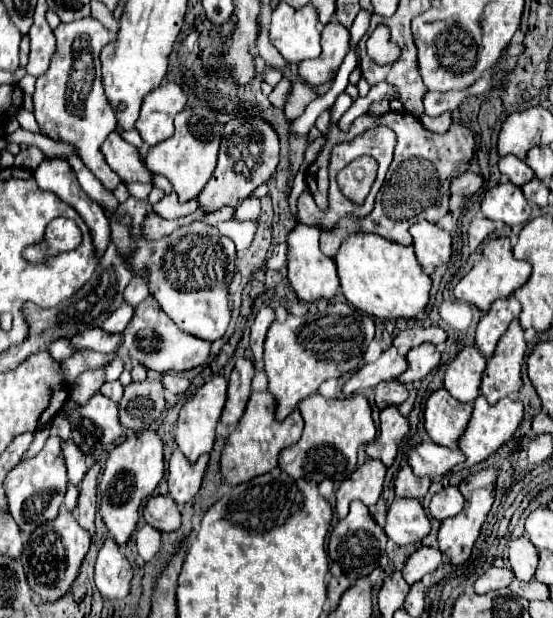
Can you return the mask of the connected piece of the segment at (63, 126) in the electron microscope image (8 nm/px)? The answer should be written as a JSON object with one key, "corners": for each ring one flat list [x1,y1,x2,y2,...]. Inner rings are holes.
{"corners":[[88,16,88,18,82,18,78,22,60,24,54,30,54,36,56,36,56,54,54,54,54,58,50,62,48,72,36,80,36,92,34,92,36,122,40,124,40,132,44,136,50,136,54,140,64,140,64,142,74,144,78,148,78,154,80,154,82,162,94,172,94,176,108,190,112,191,112,189,115,189,121,183,121,179,118,174,114,174,106,166,106,160,102,158,100,146,108,138,108,134,114,132,116,118,114,118,114,110,110,110,110,104,106,102,106,96,104,96,104,90,102,90,102,76,98,74,98,54,110,42,108,30,100,22,96,22,94,18]]}

